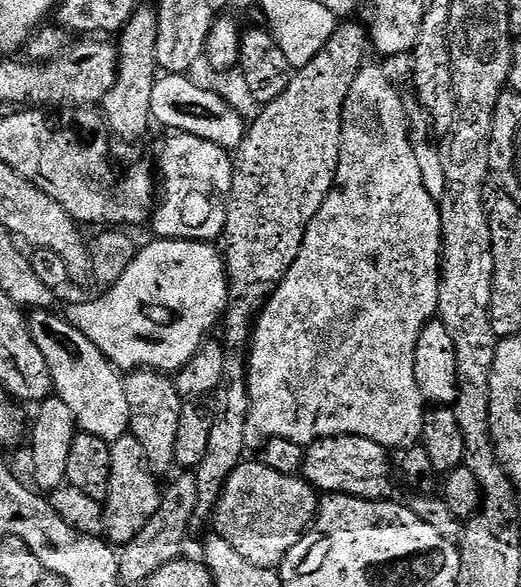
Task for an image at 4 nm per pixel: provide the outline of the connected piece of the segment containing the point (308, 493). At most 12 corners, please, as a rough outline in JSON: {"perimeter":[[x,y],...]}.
{"perimeter":[[240,462],[213,531],[275,569],[315,522],[320,496]]}

